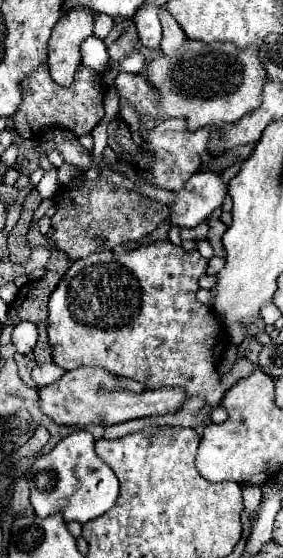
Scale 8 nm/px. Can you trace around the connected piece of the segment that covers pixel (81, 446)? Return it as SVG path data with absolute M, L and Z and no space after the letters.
M74 430L62 438L48 454L38 456L30 466L30 502L38 516L46 518L60 512L66 522L78 520L80 524L108 512L118 498L120 486L112 468L94 452L94 436L88 430Z

